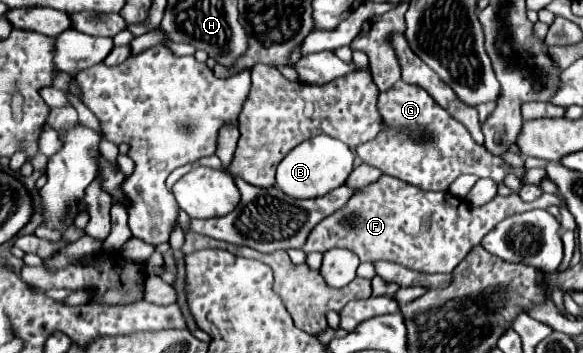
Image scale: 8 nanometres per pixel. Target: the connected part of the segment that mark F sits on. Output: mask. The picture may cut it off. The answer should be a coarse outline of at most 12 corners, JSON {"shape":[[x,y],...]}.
{"shape":[[382,175],[302,249],[452,273],[502,219],[544,192],[472,207]]}

